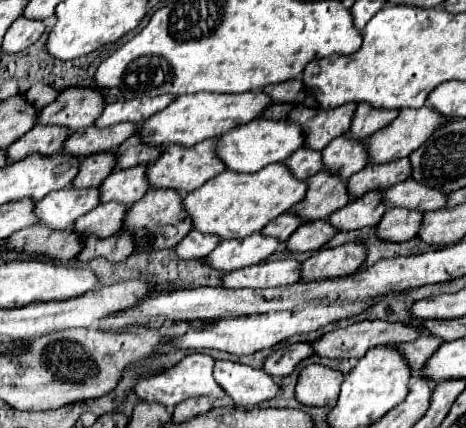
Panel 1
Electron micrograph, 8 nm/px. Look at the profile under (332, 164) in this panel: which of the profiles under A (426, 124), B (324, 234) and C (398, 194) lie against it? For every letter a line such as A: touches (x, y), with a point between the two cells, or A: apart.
A: touches (367, 151)
B: apart
C: apart

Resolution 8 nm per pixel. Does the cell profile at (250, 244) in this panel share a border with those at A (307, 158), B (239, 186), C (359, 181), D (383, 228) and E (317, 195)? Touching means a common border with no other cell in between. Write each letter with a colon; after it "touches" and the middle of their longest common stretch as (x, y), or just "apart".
A: apart
B: touches (241, 237)
C: apart
D: apart
E: apart

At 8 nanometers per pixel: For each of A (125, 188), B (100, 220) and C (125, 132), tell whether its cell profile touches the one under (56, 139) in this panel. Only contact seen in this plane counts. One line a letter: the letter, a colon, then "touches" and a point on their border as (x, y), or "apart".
A: apart
B: apart
C: touches (66, 141)

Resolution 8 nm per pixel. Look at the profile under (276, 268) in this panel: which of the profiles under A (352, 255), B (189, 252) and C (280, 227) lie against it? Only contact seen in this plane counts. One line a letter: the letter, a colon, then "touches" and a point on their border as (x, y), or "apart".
A: touches (301, 272)
B: apart
C: apart

